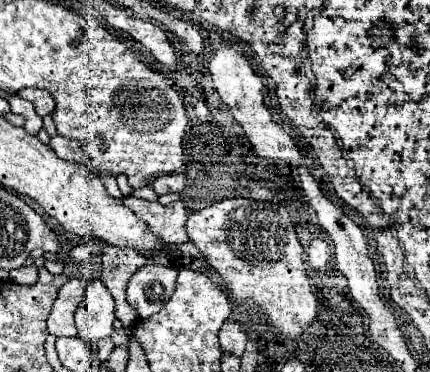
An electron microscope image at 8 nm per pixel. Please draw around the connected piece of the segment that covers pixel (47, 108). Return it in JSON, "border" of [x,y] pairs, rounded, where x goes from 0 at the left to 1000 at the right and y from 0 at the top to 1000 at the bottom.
{"border":[[[51,239],[47,261],[65,266],[79,282],[79,293],[84,293],[84,304],[93,315],[107,315],[107,309],[116,309],[126,298],[126,266],[102,239]]]}

